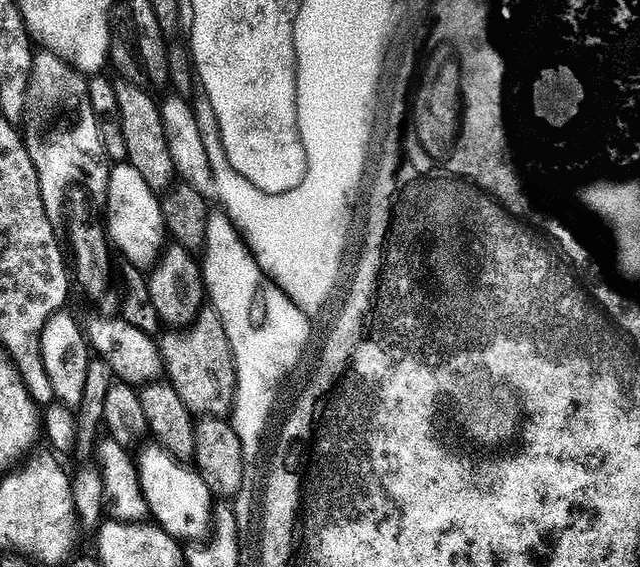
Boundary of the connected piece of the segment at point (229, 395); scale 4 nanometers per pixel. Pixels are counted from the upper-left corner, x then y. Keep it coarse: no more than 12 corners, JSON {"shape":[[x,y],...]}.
{"shape":[[205,309],[160,336],[171,387],[194,417],[228,420],[237,363]]}

